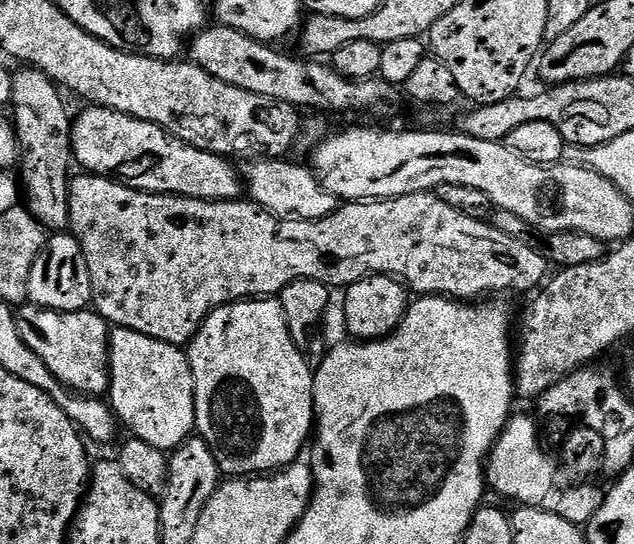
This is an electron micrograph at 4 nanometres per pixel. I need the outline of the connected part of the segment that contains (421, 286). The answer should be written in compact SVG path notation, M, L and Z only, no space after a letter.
M85 171L71 176L70 179L70 227L69 232L80 243L80 247L84 251L84 259L88 263L88 275L90 276L90 300L92 302L93 312L100 314L104 320L106 320L111 326L120 329L131 329L132 331L140 331L144 335L148 335L152 339L157 341L163 341L164 343L172 343L173 345L180 345L183 347L189 346L190 341L198 334L198 329L204 323L204 319L208 319L208 315L214 309L219 309L225 305L230 305L234 301L249 301L251 299L270 299L275 295L281 294L284 287L288 287L293 281L323 281L324 284L331 287L345 287L356 283L360 279L372 276L373 273L384 273L387 277L393 277L403 283L405 283L415 294L418 295L437 295L439 297L449 297L451 299L457 299L467 303L473 302L475 299L486 299L491 295L502 295L498 293L526 293L529 289L537 290L539 286L547 280L548 272L548 257L545 252L537 253L530 245L525 245L525 240L522 237L514 237L511 233L505 233L495 227L489 220L478 221L477 216L469 213L461 213L456 211L452 207L448 207L448 203L441 201L433 192L429 193L413 193L412 195L404 195L403 197L395 197L388 201L352 201L349 203L339 204L336 212L330 217L325 217L319 221L283 221L281 217L272 216L267 209L261 209L259 205L255 205L253 201L249 199L239 199L236 201L205 201L204 199L192 199L191 197L176 197L172 193L142 193L138 189L133 189L127 185L123 185L121 181L115 181L109 177L99 177L92 173Z

